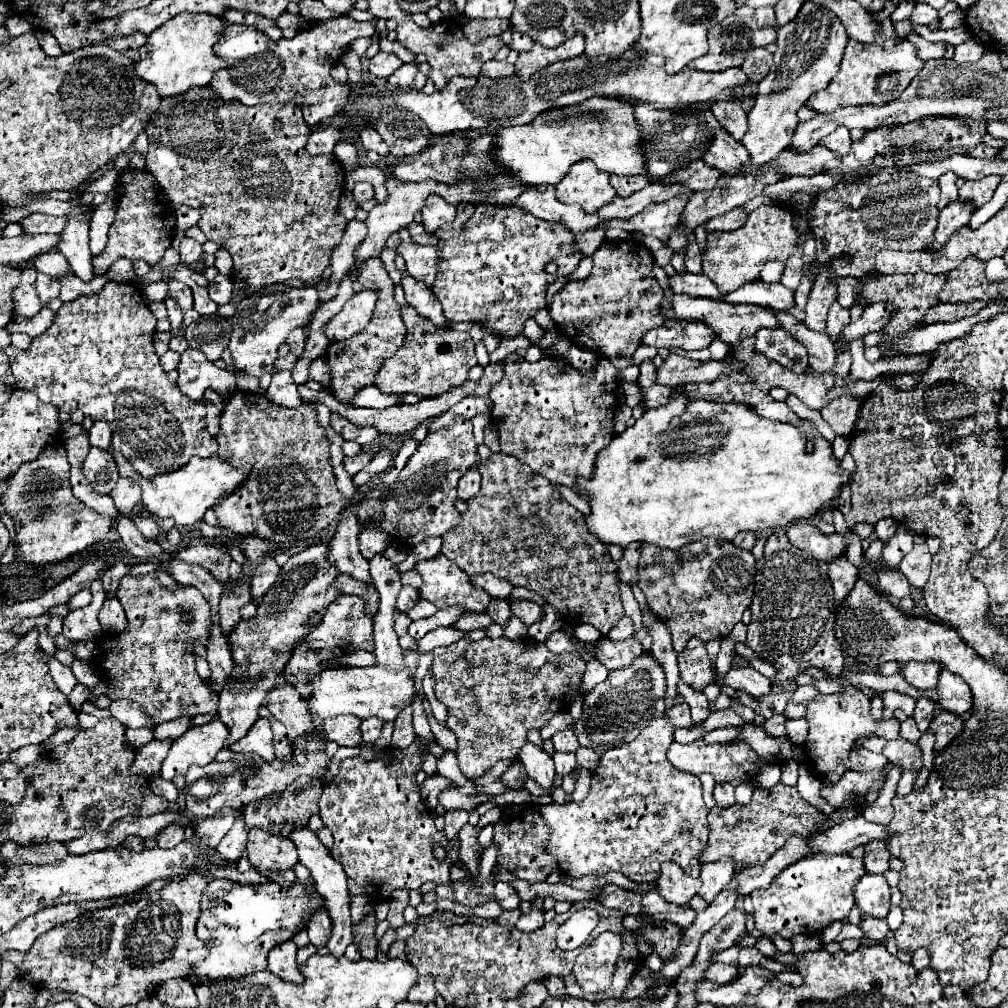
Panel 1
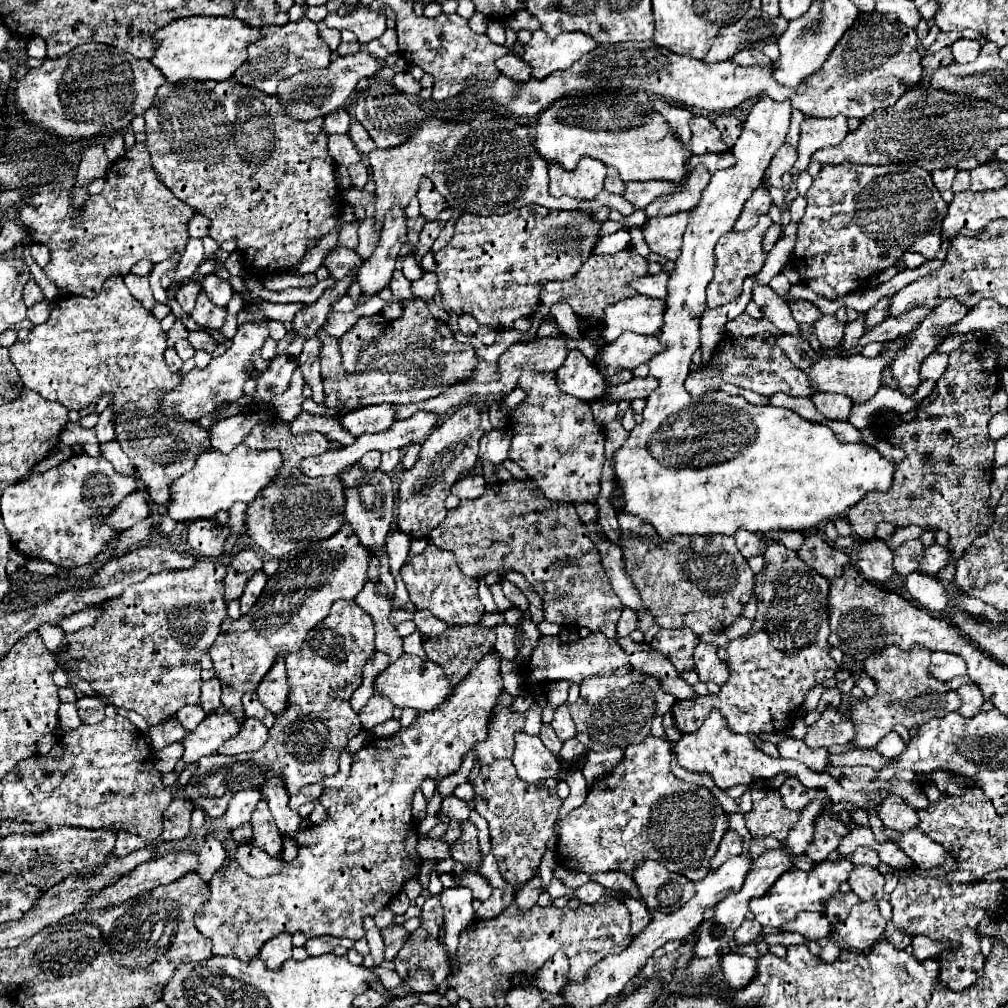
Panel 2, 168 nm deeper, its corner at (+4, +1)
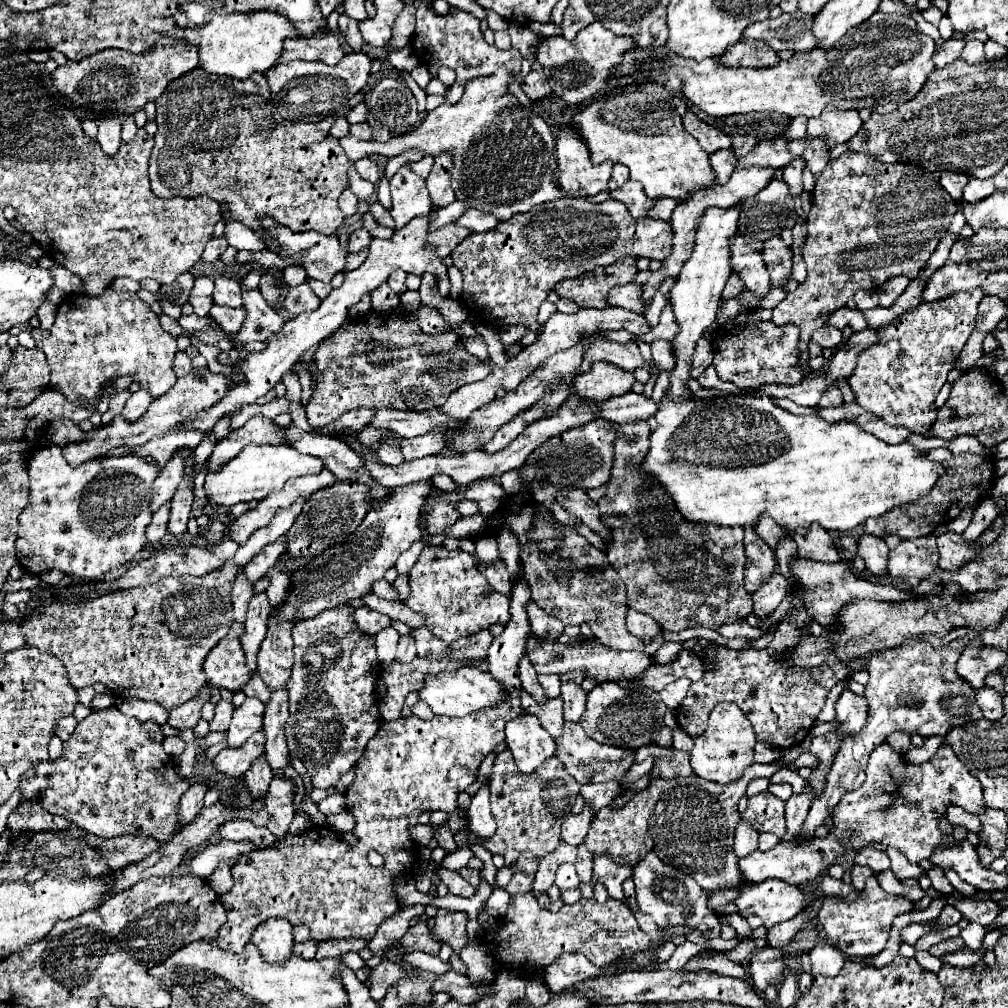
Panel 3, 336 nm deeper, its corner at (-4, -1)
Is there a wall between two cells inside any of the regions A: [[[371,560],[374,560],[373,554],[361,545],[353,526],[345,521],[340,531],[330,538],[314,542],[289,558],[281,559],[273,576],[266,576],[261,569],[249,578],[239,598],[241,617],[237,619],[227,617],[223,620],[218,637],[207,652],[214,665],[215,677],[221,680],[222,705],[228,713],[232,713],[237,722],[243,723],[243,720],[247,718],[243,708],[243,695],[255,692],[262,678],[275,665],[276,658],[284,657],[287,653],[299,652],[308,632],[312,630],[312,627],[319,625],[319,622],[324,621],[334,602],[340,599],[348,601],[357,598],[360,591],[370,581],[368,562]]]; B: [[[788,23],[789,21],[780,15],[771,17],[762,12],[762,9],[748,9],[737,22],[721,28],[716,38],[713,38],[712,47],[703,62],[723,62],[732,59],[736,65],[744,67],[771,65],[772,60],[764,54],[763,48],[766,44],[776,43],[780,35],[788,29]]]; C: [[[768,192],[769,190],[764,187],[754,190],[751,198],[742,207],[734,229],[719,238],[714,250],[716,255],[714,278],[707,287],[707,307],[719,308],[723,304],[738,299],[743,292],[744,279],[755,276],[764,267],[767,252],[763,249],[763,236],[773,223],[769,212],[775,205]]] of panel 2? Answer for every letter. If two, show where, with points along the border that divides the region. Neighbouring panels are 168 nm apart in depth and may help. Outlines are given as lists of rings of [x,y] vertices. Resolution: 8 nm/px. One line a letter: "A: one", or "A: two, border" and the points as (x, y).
A: two, border (268, 576), (265, 586), (253, 603), (253, 606), (247, 613), (241, 615)
B: two, border (762, 50), (752, 48), (740, 49), (732, 58)
C: two, border (768, 215), (762, 214), (752, 226), (746, 229), (733, 229)

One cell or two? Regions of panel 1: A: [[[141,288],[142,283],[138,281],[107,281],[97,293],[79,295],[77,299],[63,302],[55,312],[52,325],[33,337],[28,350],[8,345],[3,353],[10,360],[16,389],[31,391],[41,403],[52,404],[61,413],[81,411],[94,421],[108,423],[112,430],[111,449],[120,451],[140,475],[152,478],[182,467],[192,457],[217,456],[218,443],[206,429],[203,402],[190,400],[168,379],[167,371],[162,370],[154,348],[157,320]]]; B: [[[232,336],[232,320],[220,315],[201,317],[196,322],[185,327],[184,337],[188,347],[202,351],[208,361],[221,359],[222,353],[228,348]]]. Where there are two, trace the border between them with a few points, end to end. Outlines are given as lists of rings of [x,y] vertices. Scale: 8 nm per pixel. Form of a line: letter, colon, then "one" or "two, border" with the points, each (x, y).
A: one
B: one

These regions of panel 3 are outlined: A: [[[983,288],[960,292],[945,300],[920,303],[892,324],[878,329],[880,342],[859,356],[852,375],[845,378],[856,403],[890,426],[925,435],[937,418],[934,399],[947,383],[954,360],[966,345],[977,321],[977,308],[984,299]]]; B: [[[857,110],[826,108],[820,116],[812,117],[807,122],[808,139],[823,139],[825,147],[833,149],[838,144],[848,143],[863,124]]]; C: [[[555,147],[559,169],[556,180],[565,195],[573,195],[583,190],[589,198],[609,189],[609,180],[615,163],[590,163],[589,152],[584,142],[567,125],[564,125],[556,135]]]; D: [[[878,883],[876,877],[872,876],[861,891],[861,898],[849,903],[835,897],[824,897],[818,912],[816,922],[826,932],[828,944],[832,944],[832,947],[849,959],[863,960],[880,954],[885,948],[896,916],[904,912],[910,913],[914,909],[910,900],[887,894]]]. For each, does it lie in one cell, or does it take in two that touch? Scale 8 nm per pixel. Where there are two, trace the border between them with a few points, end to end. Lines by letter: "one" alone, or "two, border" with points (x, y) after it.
A: one
B: one
C: one
D: one

